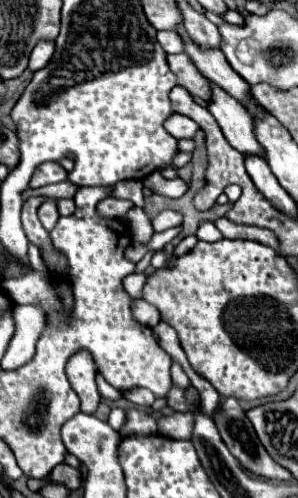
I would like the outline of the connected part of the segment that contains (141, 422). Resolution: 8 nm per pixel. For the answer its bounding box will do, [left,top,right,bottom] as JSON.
[122,410,156,436]

